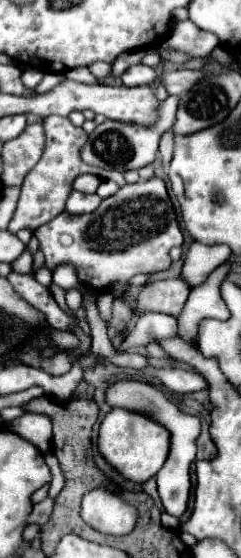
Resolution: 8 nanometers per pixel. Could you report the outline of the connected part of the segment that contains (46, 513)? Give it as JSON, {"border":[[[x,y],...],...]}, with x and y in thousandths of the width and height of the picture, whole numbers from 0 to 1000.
{"border":[[[191,891],[183,898],[166,898],[158,905],[141,905],[141,916],[116,930],[116,937],[158,937],[158,941],[183,941],[207,934],[207,923],[216,923],[216,912],[224,912],[224,894]]]}

